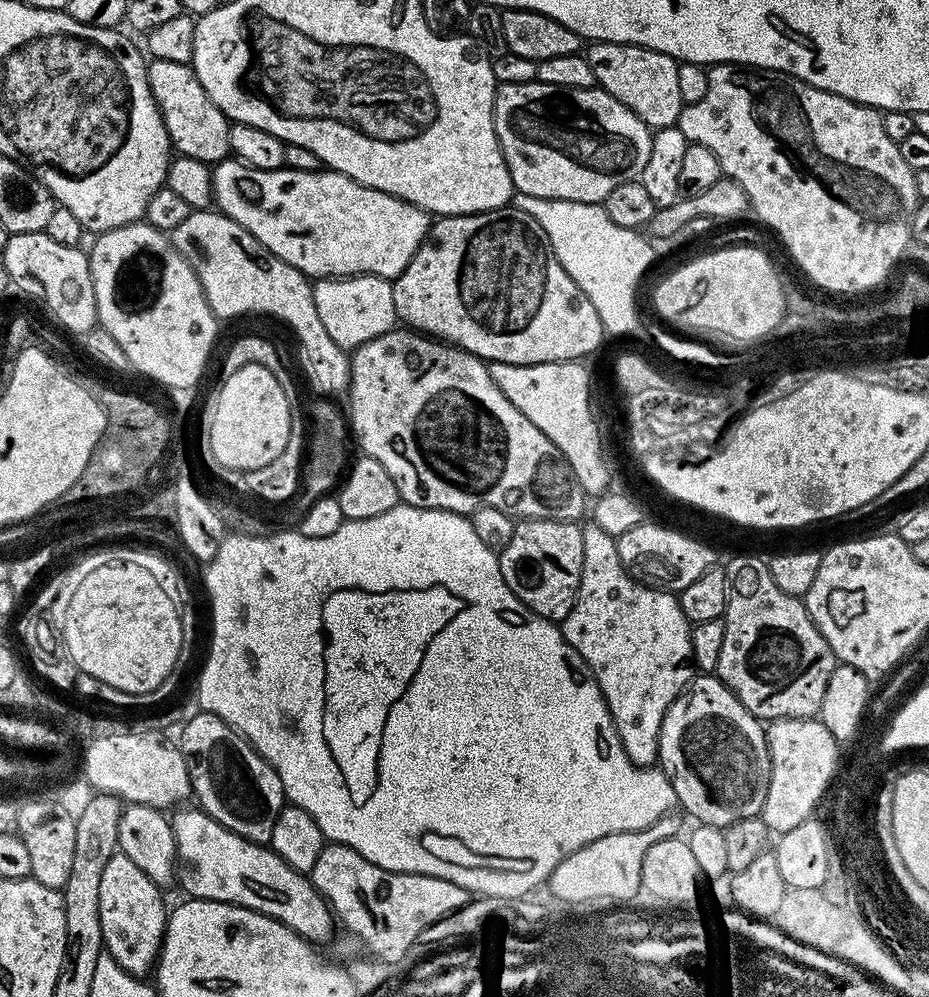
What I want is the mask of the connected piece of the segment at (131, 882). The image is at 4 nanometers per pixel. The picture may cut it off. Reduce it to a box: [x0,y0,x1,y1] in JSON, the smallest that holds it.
[98,851,170,977]

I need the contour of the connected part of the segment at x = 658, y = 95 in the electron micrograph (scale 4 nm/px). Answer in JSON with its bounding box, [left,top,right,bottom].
[586,40,685,130]

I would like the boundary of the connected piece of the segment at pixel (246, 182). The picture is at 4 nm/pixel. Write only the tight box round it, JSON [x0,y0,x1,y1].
[212,158,430,281]

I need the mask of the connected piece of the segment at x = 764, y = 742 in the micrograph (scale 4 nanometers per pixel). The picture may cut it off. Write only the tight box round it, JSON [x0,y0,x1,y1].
[658,674,770,830]

